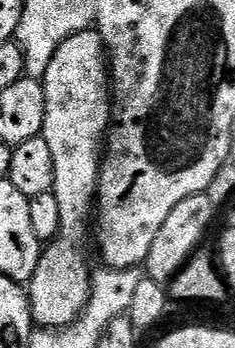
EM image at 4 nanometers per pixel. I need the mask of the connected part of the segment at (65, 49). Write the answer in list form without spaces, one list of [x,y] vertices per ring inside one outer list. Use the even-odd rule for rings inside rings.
[[[96,28],[84,29],[71,39],[59,43],[59,49],[51,58],[43,82],[47,95],[47,115],[43,123],[43,136],[51,147],[51,159],[55,159],[55,183],[53,194],[59,199],[59,232],[57,238],[41,250],[39,267],[27,283],[29,306],[34,322],[47,329],[61,329],[80,317],[89,302],[91,265],[85,262],[85,240],[91,237],[91,214],[97,200],[97,176],[101,170],[103,142],[111,124],[111,74],[107,68],[107,50]]]

